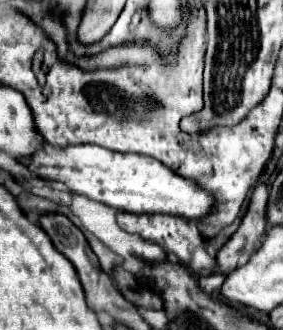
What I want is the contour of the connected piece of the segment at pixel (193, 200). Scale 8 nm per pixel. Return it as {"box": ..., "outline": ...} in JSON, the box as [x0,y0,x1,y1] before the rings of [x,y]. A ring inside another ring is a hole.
{"box":[21,144,213,220],"outline":[[[45,144],[41,152],[21,160],[21,164],[27,166],[31,174],[43,180],[57,180],[67,184],[73,194],[81,194],[127,212],[137,212],[137,214],[159,212],[159,214],[181,216],[187,220],[197,220],[213,210],[213,198],[205,190],[177,176],[165,164],[149,156],[109,152],[93,144],[67,146],[67,148]]]}

